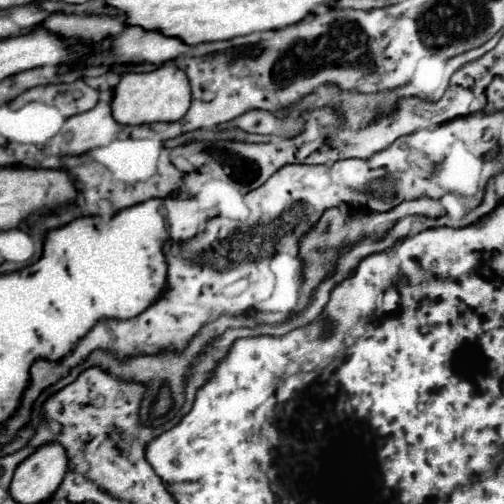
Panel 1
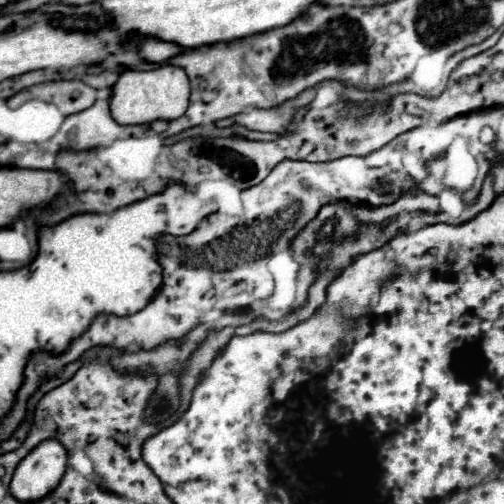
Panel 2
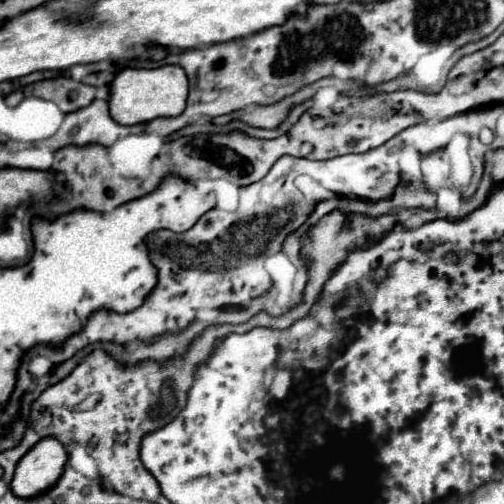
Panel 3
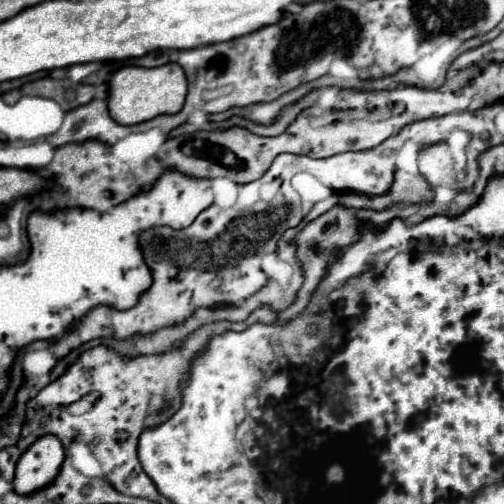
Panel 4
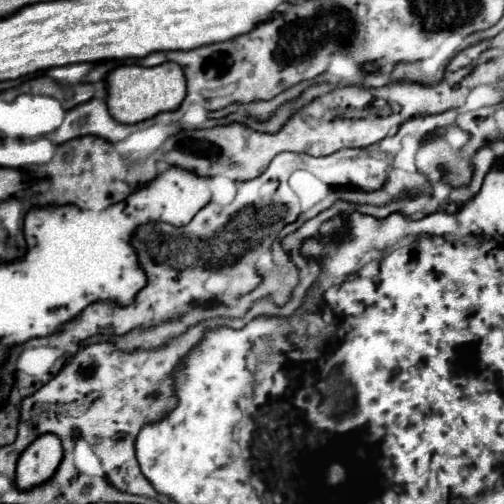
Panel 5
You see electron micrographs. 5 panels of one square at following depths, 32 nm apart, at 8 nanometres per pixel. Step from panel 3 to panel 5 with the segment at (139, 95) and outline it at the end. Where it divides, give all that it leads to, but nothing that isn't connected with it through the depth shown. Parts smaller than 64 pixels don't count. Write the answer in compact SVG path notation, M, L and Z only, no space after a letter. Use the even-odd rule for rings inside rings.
M164 62L152 68L136 64L118 66L108 74L106 88L108 88L108 98L106 98L108 110L112 112L112 118L120 120L122 124L134 124L140 120L148 120L160 112L176 110L186 96L184 72L176 62Z

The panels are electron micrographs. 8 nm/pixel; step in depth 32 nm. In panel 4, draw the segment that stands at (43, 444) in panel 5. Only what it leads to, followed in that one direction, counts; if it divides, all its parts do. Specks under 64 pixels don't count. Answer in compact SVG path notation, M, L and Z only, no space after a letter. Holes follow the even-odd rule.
M52 434L38 438L16 464L16 478L12 482L14 490L18 494L30 494L32 488L44 488L44 484L52 482L52 476L56 476L62 462L62 442Z

